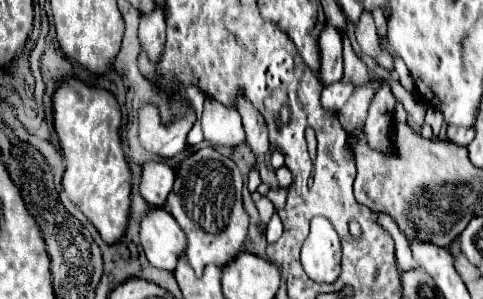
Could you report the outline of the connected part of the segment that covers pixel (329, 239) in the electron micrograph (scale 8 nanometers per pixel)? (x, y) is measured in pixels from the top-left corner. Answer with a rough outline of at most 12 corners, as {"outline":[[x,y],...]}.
{"outline":[[313,217],[301,247],[309,278],[334,283],[341,241],[325,217]]}

